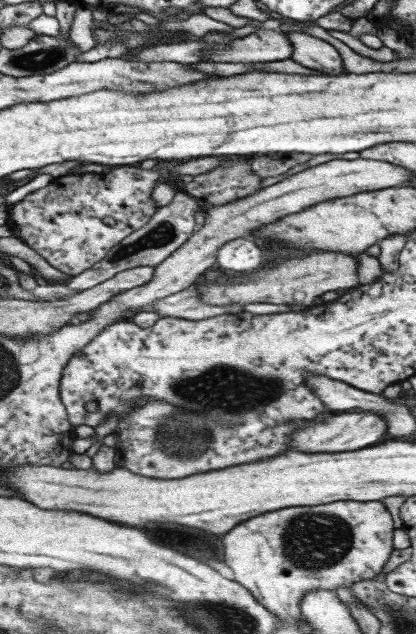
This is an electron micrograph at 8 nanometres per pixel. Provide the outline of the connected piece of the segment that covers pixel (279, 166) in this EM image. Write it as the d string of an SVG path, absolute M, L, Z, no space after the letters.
M291 153L287 155L268 154L265 156L252 157L251 169L259 180L266 177L277 177L293 169L295 165L301 165L313 158L310 154Z

